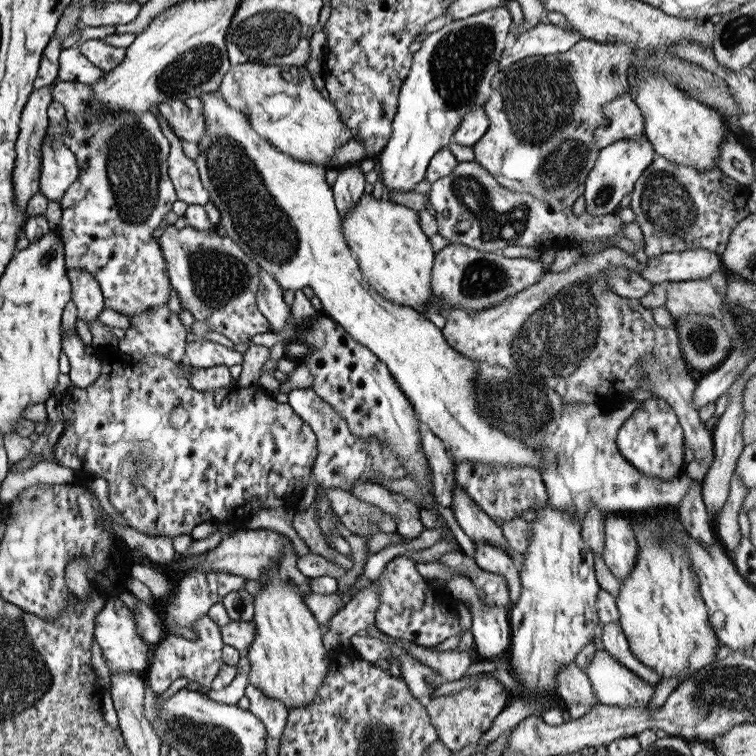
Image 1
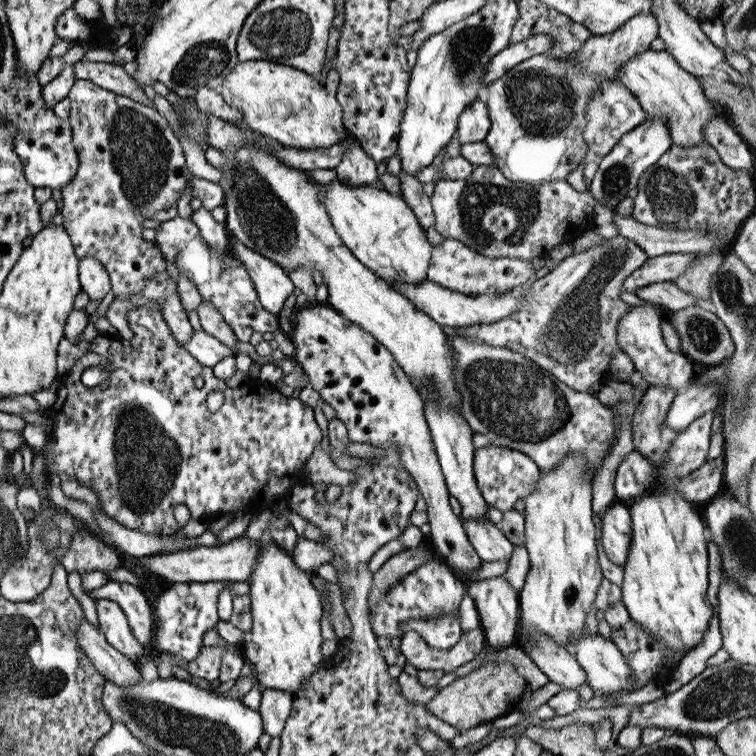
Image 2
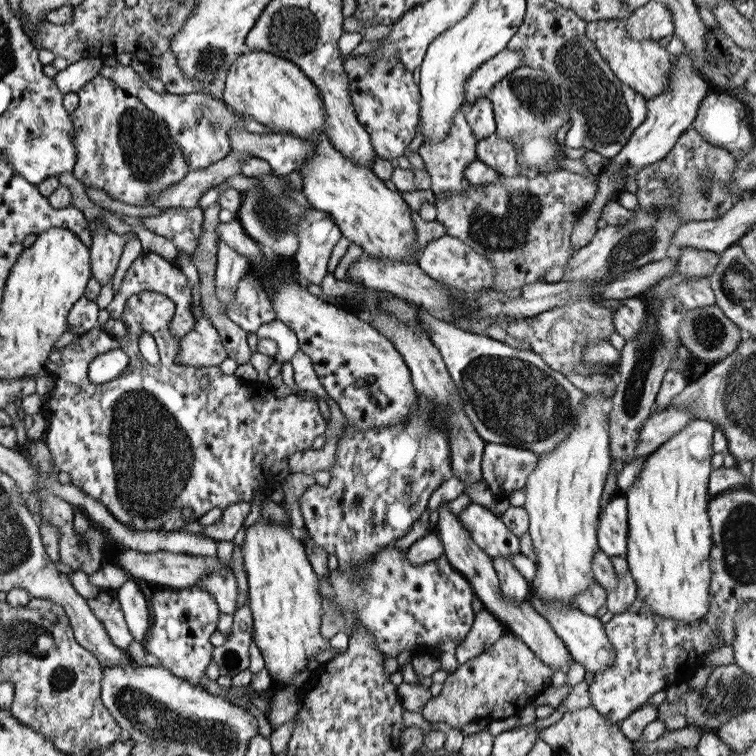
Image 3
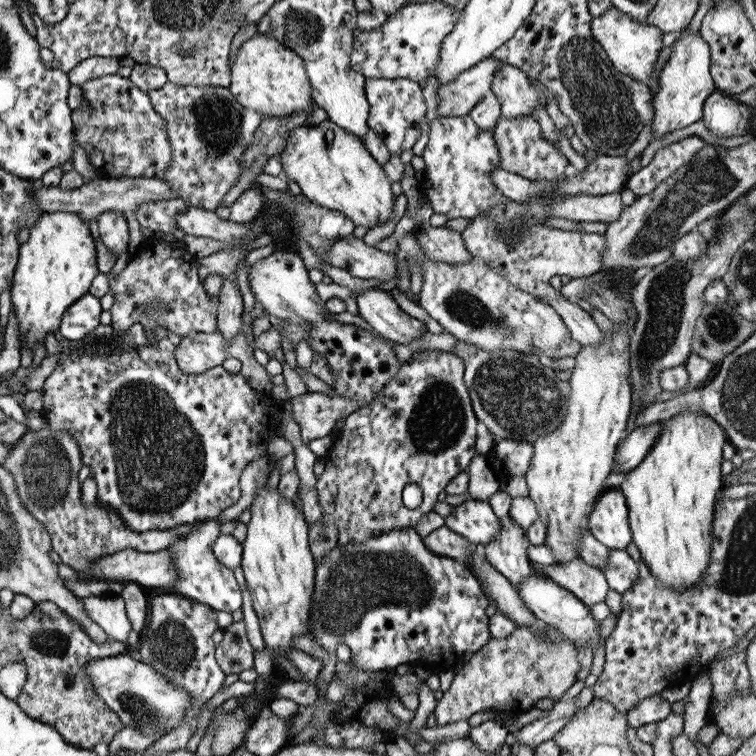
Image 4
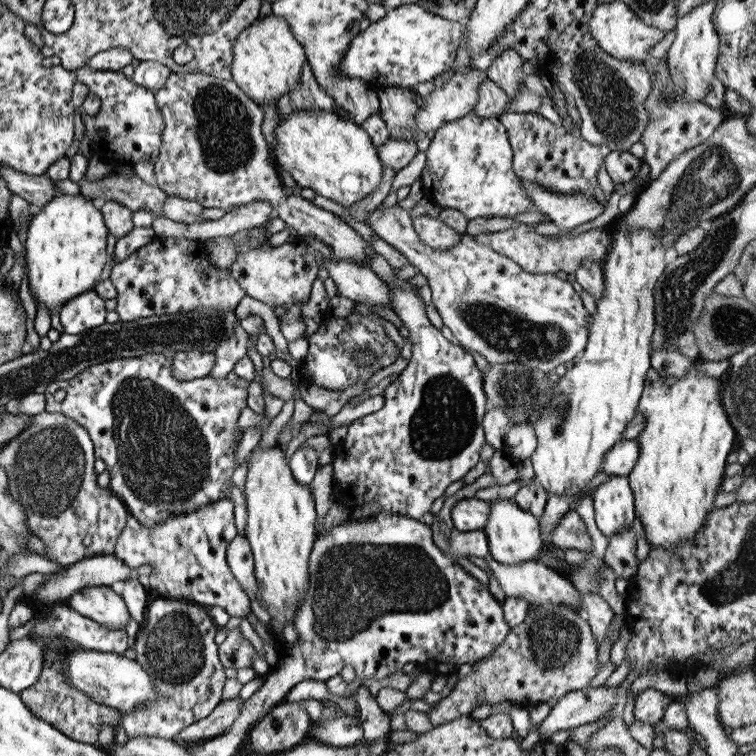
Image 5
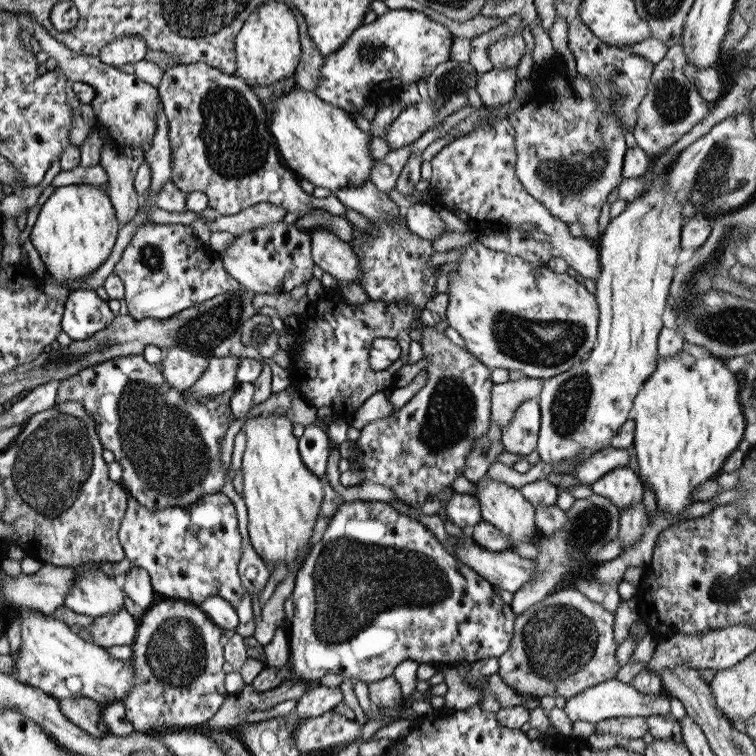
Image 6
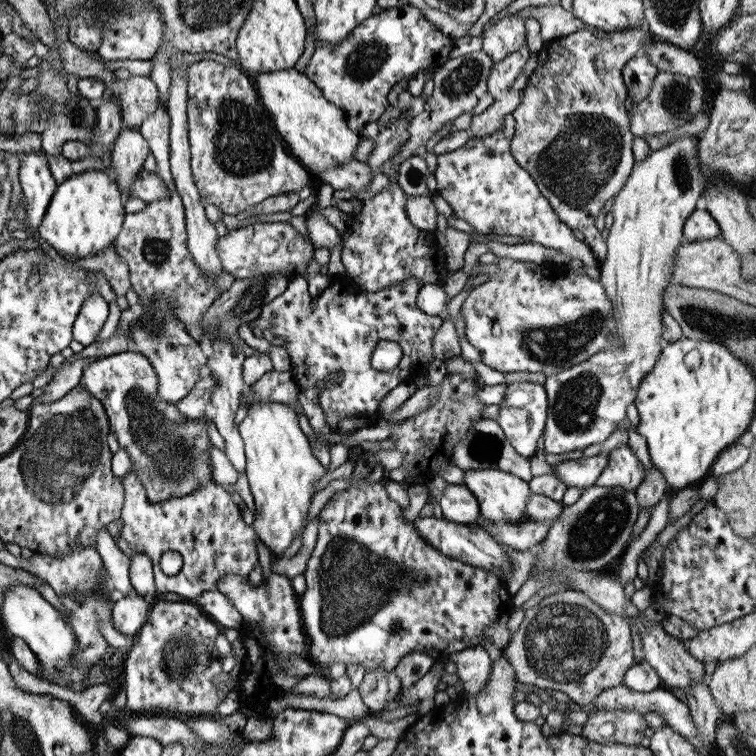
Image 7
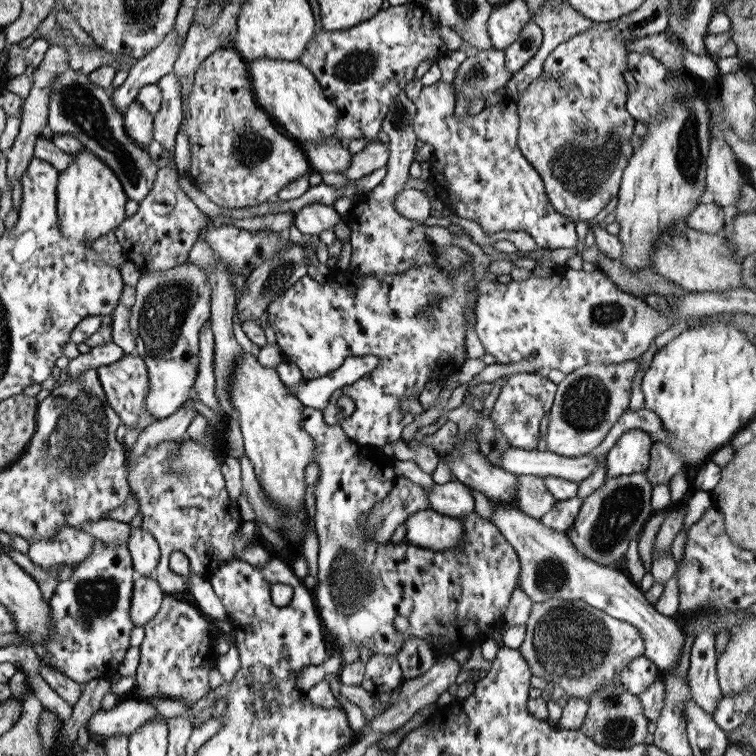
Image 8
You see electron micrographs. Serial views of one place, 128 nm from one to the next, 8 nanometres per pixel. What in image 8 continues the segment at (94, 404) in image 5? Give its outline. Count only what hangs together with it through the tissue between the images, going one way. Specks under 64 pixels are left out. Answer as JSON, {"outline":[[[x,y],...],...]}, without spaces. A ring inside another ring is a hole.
{"outline":[[[133,353],[123,354],[117,362],[99,366],[95,369],[97,371],[97,379],[101,383],[101,389],[105,393],[105,400],[115,412],[115,415],[120,418],[120,422],[126,428],[134,428],[137,424],[141,424],[148,419],[148,425],[153,424],[155,418],[149,418],[149,414],[145,408],[145,395],[149,390],[149,376],[147,376],[146,366]]]}

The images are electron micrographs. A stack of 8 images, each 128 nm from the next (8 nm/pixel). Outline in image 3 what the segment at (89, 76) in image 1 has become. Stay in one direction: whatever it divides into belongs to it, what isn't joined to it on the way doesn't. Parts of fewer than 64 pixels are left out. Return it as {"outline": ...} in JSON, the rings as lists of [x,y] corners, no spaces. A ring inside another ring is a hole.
{"outline":[[[104,60],[99,76],[111,80],[125,93],[137,97],[145,108],[163,120],[167,126],[169,136],[179,146],[189,171],[207,168],[209,164],[216,163],[226,157],[231,151],[227,130],[243,130],[243,120],[223,106],[224,101],[202,91],[187,94],[157,93],[149,89],[140,77],[128,66],[119,66],[113,60]]]}

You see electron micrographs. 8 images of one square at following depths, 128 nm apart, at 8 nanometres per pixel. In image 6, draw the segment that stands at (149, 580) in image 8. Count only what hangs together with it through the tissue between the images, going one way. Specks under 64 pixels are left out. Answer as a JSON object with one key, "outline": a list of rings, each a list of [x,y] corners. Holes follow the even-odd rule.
{"outline":[[[119,607],[115,613],[109,613],[93,618],[89,629],[93,644],[101,648],[110,646],[131,646],[133,637],[138,630],[138,620],[127,612],[124,607]]]}

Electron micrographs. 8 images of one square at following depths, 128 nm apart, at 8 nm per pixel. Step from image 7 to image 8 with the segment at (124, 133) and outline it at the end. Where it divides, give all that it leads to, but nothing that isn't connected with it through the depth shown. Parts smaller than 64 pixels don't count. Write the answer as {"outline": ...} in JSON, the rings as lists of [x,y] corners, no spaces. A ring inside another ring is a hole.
{"outline":[[[131,101],[125,107],[123,114],[125,133],[131,141],[135,141],[139,147],[147,148],[152,139],[153,117],[149,111],[143,109],[143,105],[137,101]]]}

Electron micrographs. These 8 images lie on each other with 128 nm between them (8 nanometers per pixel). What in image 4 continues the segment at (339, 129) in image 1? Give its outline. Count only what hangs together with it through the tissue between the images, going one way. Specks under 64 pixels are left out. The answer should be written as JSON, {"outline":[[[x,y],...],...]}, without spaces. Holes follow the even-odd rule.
{"outline":[[[255,33],[239,48],[230,68],[229,91],[237,103],[263,116],[285,117],[311,107],[311,88],[301,57],[277,39]]]}

